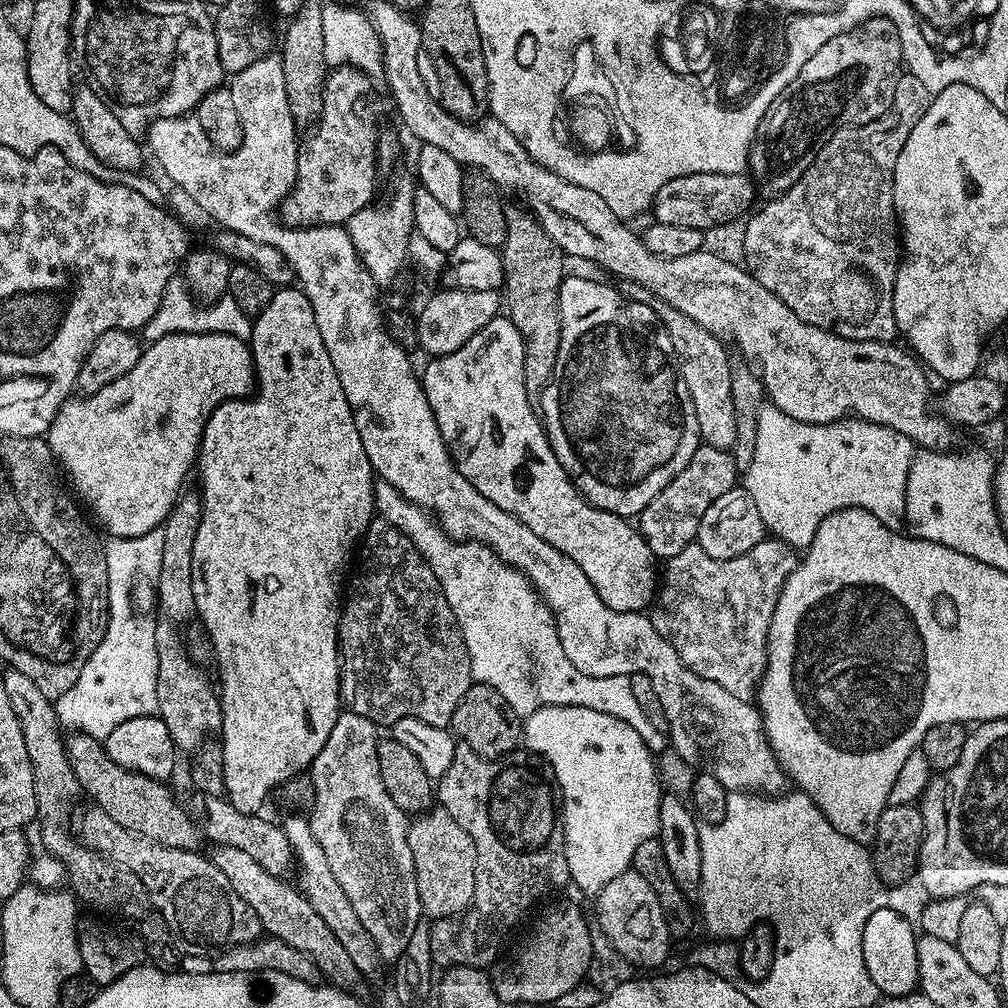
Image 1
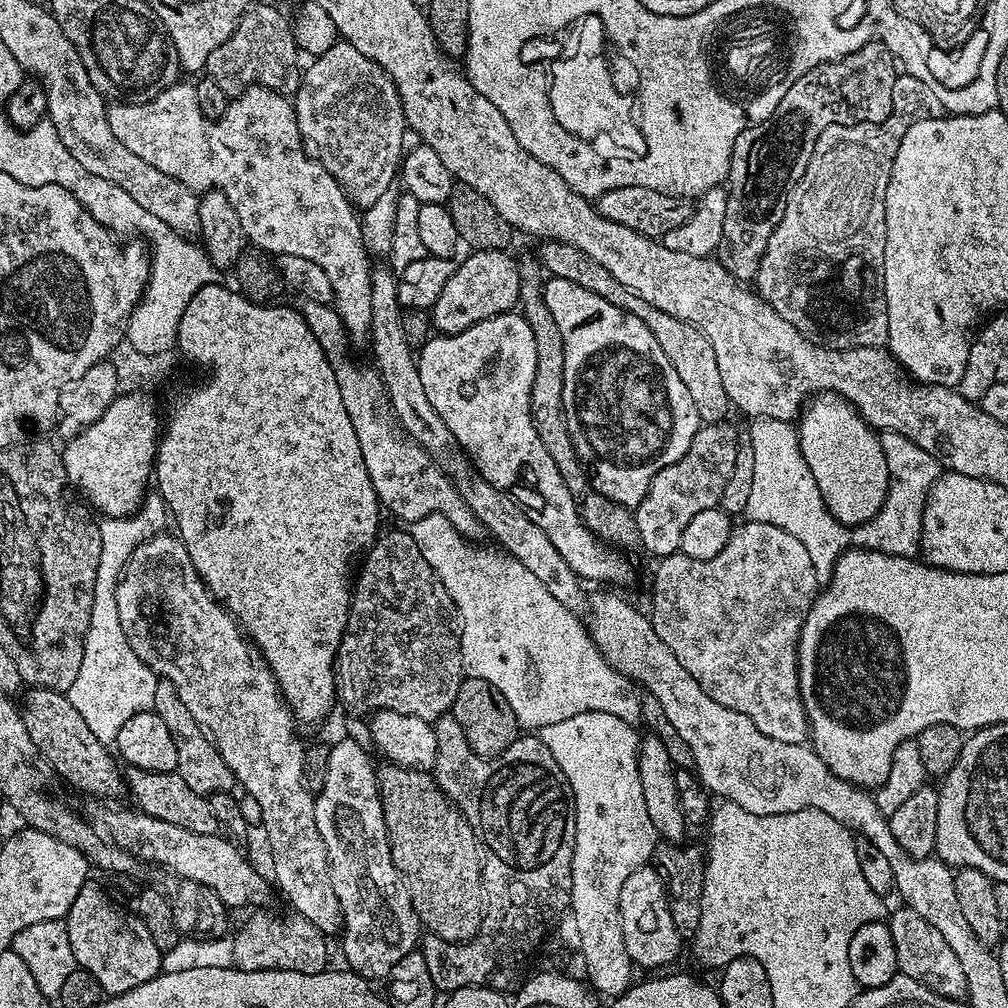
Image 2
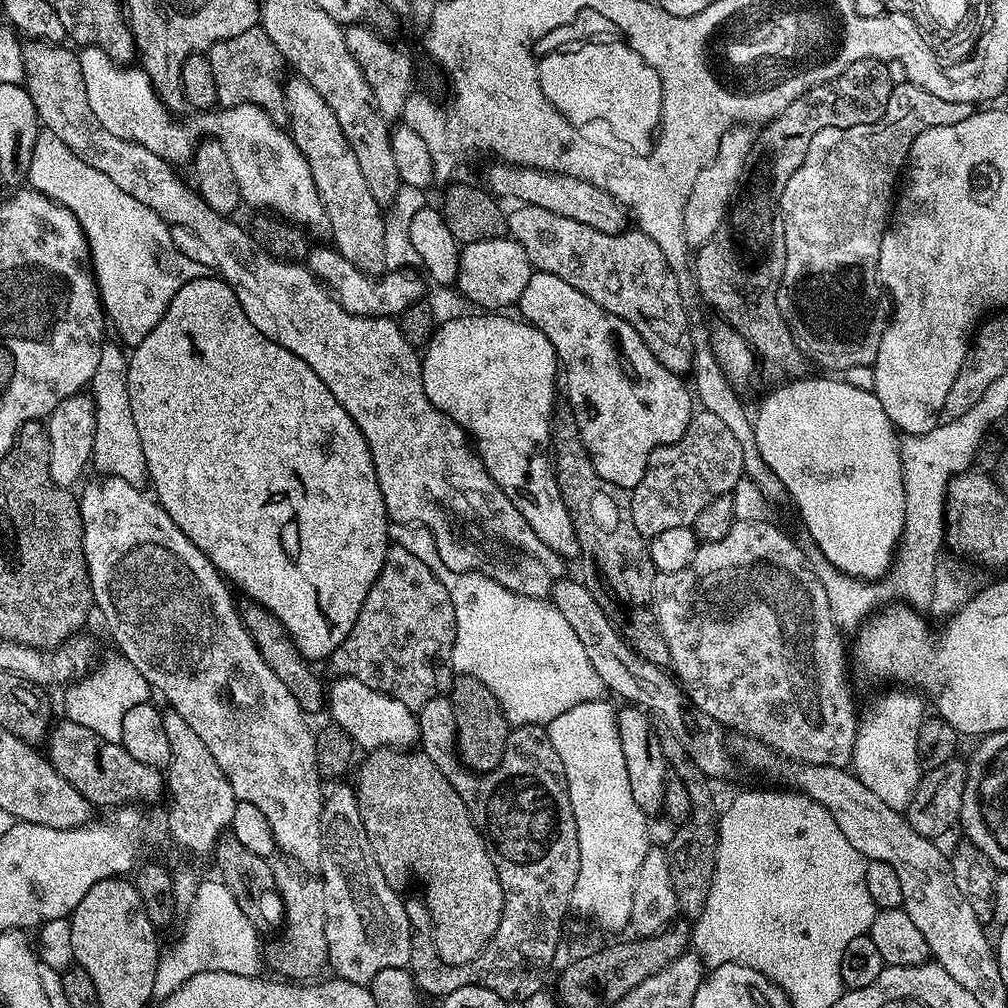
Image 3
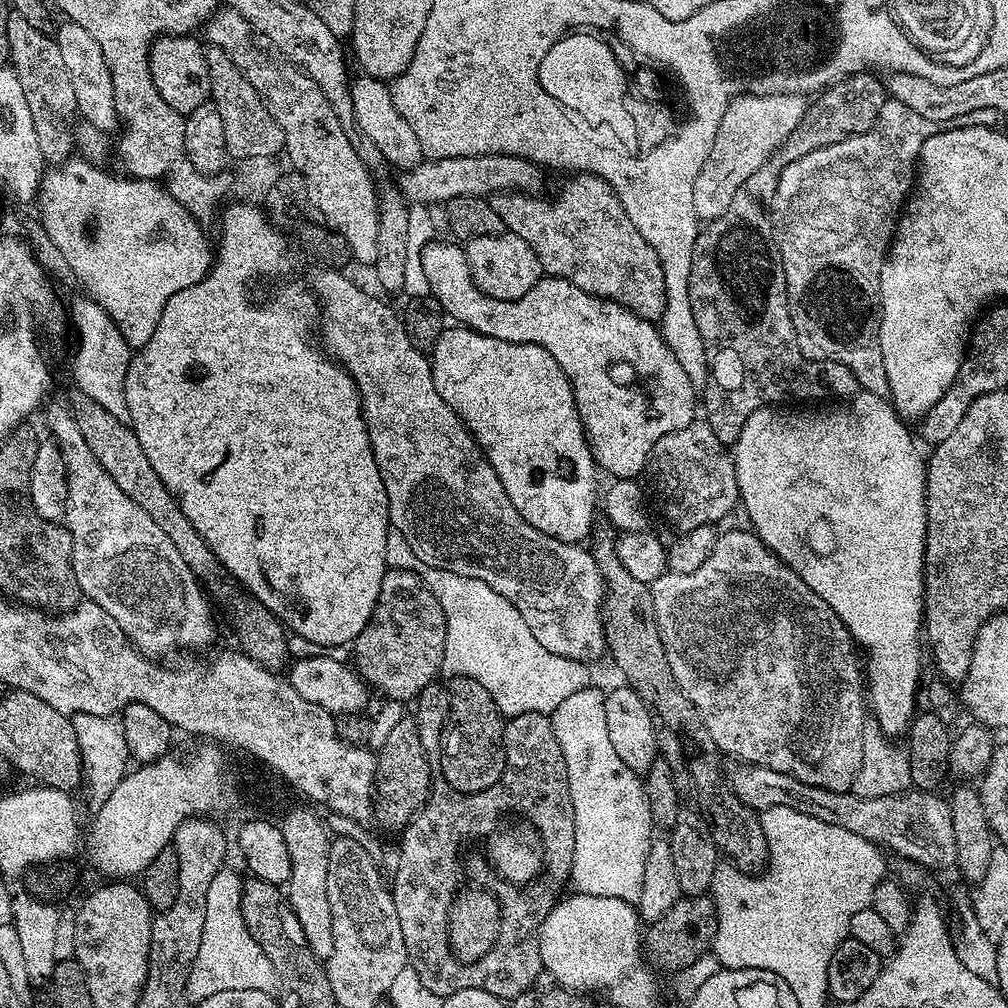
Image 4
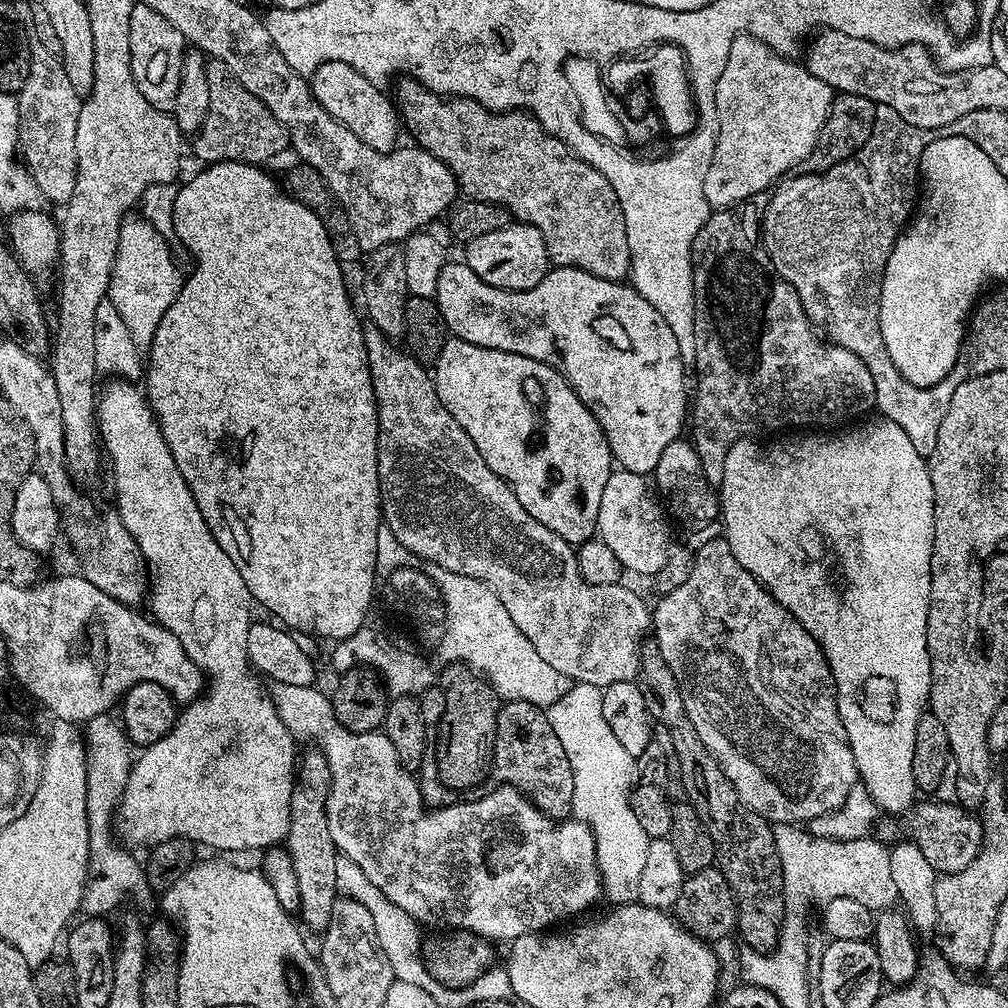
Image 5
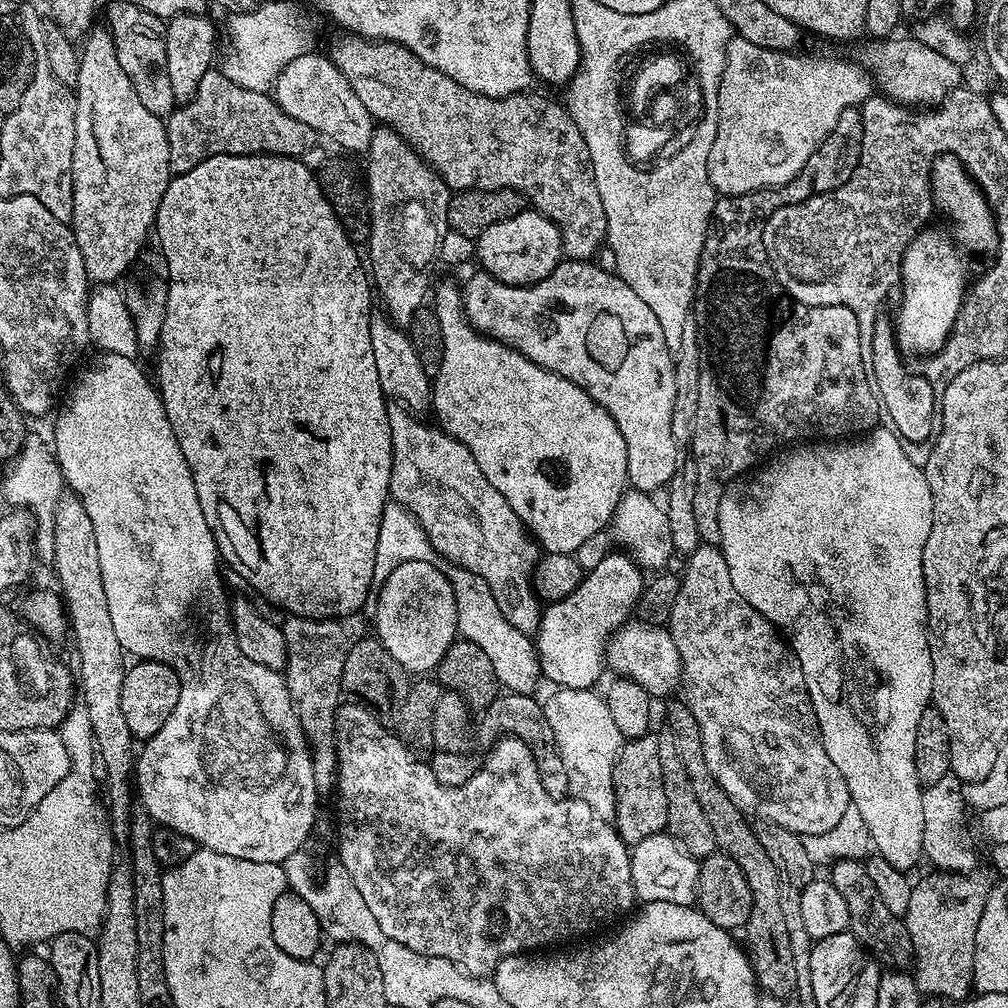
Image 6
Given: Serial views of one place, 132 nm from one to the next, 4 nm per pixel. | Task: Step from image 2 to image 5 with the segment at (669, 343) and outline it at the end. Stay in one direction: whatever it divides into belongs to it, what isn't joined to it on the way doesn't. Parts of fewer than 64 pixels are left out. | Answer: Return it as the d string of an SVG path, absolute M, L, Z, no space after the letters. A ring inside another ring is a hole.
M400 78L396 82L394 100L407 135L409 132L419 147L446 165L454 174L457 189L467 199L501 204L513 221L532 224L542 234L548 259L555 267L586 270L586 274L607 280L629 279L630 246L626 242L626 222L614 186L606 182L594 166L572 153L563 140L546 132L531 112L491 112L469 96L440 96L411 78Z

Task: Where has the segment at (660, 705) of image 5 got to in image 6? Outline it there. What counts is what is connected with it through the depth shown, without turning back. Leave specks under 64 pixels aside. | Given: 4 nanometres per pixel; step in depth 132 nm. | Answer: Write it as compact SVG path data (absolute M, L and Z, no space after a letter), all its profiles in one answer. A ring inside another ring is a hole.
M669 703L667 707L666 730L674 734L678 758L682 758L686 778L690 778L690 787L694 789L694 798L698 798L698 806L702 806L702 814L706 814L706 822L710 822L714 829L717 849L738 862L738 870L746 874L746 886L750 886L752 909L746 925L746 951L752 961L752 969L756 971L757 985L769 996L791 997L796 990L798 974L794 970L794 954L790 947L790 933L786 930L786 917L782 914L785 889L780 883L778 870L774 870L774 862L770 862L766 850L762 850L762 842L758 842L756 837L756 828L748 825L749 817L710 774L710 766L706 766L706 754L702 750L702 734L687 703Z

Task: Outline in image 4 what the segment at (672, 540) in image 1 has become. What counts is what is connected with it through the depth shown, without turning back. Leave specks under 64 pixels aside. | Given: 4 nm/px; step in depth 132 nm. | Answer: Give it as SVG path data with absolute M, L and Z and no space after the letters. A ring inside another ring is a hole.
M693 422L682 430L674 430L662 438L654 446L648 459L646 477L652 483L652 492L656 495L656 504L664 515L664 520L670 527L676 528L677 533L694 530L694 526L703 524L719 525L726 516L733 515L740 499L736 467L732 461L732 452L710 430L707 422Z

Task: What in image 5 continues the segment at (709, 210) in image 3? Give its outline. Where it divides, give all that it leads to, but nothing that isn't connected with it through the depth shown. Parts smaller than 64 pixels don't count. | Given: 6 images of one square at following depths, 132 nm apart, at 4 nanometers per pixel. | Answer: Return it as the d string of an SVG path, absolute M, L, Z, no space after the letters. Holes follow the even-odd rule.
M733 35L726 66L714 90L716 145L704 183L709 209L733 208L735 204L751 201L756 198L752 196L759 192L767 193L785 175L783 172L787 168L792 168L795 164L803 165L818 142L833 99L832 87L822 82L822 78L814 78L814 74L810 74L803 63L796 61L795 64L792 58L785 58L779 51L753 36Z

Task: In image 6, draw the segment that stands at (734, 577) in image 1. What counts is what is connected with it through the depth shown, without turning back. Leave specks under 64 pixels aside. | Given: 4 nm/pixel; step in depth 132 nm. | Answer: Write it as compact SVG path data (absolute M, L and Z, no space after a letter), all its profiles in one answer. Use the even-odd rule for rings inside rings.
M701 543L699 548L690 553L687 560L688 565L685 566L684 572L682 571L678 598L674 602L674 610L666 627L674 638L674 646L678 646L682 680L686 688L688 684L686 703L698 722L698 730L702 734L702 750L706 754L706 766L710 766L710 774L741 810L747 810L753 817L761 816L759 818L761 821L777 824L786 830L797 832L801 837L808 834L824 834L834 829L841 821L842 814L846 813L852 799L848 793L846 778L842 778L842 770L838 770L838 766L830 762L830 754L826 754L824 744L820 740L820 728L816 725L816 715L808 697L806 678L802 674L798 658L792 653L776 625L771 624L762 614L758 614L758 610L754 610L754 606L750 606L750 602L746 602L746 598L742 598L742 594L734 590L734 582L730 582L730 566L726 566L726 558L719 547Z

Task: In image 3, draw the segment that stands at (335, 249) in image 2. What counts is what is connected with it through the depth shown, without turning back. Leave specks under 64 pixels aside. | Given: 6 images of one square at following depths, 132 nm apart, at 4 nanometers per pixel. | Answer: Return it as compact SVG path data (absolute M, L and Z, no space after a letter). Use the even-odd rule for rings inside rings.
M84 46L78 55L90 110L94 110L94 118L98 118L110 134L132 144L146 146L146 150L158 154L173 166L187 165L205 137L218 139L226 154L230 154L230 166L234 166L234 178L238 178L240 199L245 205L253 204L256 210L279 214L312 234L329 231L328 215L324 213L324 203L314 186L314 178L302 150L298 150L292 140L292 133L272 120L260 105L204 110L192 114L189 120L180 121L161 102L160 93L152 87L152 79L142 70L128 72L132 70L110 59L103 48Z

